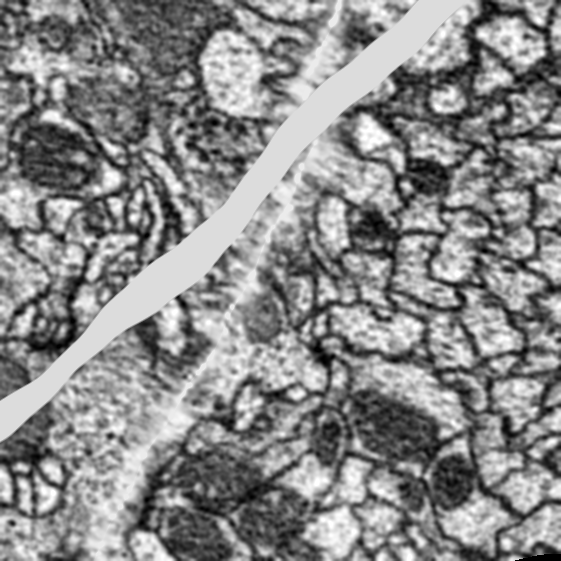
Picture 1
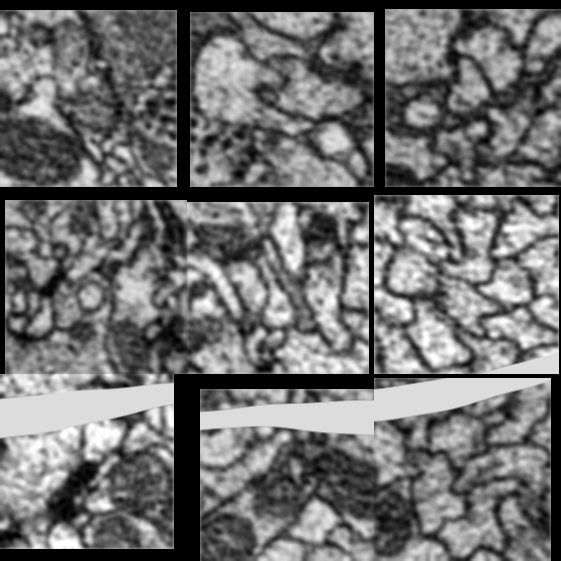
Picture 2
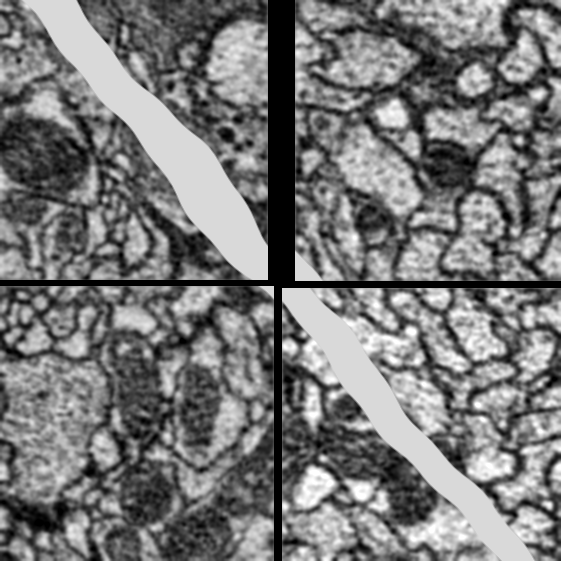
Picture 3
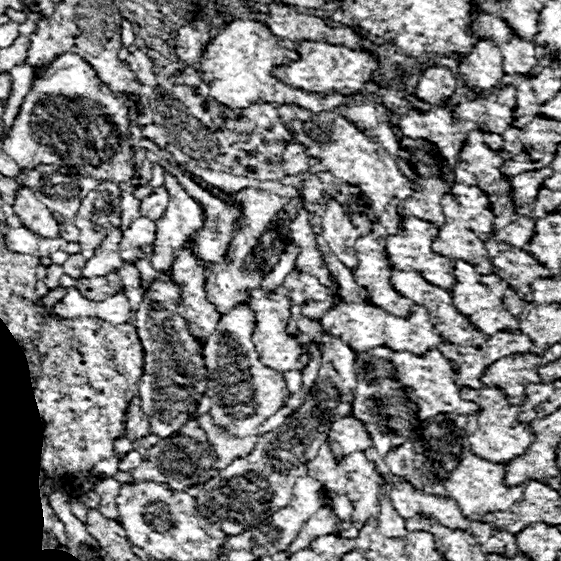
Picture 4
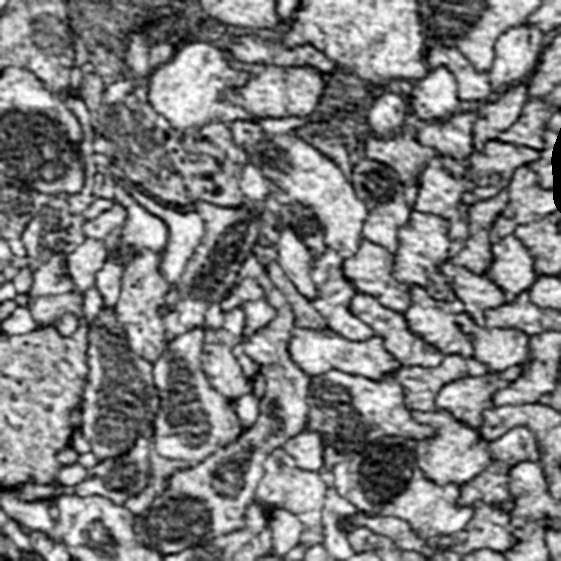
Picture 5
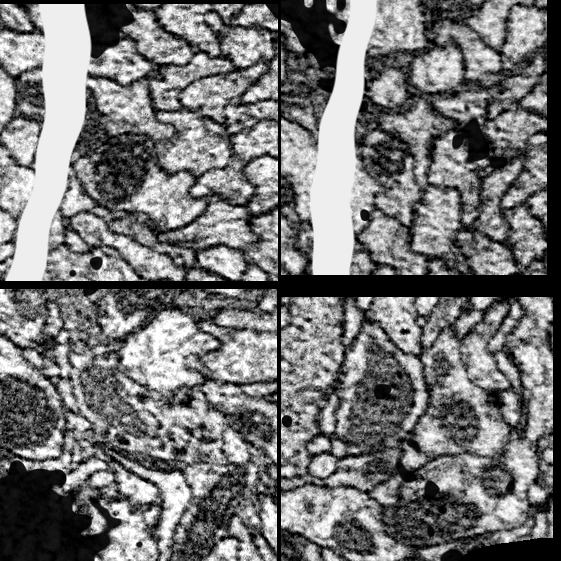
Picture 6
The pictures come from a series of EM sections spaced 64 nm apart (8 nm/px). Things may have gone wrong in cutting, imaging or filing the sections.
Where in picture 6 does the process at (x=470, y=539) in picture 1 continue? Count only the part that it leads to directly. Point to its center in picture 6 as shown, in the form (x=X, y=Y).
(x=122, y=173)

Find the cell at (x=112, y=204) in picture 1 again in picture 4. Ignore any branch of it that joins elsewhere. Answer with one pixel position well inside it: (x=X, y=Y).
(x=130, y=206)

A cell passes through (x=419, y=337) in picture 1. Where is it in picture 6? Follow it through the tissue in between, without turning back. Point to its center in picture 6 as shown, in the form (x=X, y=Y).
(x=17, y=51)

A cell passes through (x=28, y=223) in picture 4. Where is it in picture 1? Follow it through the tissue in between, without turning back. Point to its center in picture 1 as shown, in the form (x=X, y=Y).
(x=54, y=155)

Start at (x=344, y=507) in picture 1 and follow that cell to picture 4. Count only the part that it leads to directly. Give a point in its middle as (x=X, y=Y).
(x=276, y=534)

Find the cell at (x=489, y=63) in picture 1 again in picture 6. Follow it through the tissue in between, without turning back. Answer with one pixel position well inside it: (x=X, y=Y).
(x=442, y=71)

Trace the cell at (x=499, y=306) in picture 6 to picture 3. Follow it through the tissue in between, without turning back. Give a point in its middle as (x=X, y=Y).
(x=243, y=369)

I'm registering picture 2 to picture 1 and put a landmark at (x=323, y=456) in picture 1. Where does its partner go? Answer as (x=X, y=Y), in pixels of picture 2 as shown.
(x=282, y=495)

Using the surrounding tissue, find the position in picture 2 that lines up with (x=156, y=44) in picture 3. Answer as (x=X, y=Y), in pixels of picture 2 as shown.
(x=125, y=62)

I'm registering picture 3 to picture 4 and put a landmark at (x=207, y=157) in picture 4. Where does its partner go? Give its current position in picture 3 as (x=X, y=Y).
(x=166, y=189)

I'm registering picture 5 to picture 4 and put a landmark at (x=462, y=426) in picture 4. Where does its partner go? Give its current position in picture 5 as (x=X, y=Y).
(x=411, y=450)

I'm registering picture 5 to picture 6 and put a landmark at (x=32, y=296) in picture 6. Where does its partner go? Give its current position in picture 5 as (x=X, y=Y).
(x=53, y=29)

